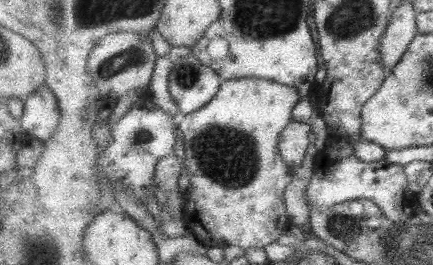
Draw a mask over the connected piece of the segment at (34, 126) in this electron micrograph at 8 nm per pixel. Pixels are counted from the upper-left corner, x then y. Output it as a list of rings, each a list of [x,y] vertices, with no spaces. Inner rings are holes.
[[[40,85],[23,99],[23,112],[19,124],[32,138],[44,142],[52,135],[59,117],[54,94],[48,86]]]

